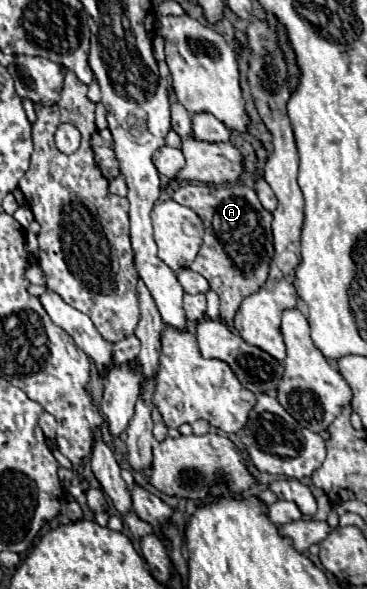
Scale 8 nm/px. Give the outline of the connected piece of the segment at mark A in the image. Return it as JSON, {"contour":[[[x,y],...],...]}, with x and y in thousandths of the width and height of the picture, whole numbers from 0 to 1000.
{"contour":[[[490,311],[474,328],[469,338],[490,348],[507,348],[518,355],[534,358],[534,365],[550,372],[556,385],[561,385],[561,399],[556,399],[556,413],[534,433],[534,440],[523,443],[518,457],[545,463],[567,480],[572,491],[594,497],[599,504],[599,538],[632,552],[632,542],[659,514],[665,504],[687,501],[692,494],[703,494],[714,487],[714,480],[730,470],[730,450],[736,440],[747,433],[747,419],[741,419],[741,362],[725,358],[714,351],[714,345],[703,341],[703,331],[692,328],[692,321],[670,317],[670,314],[561,314],[561,311]]]}

